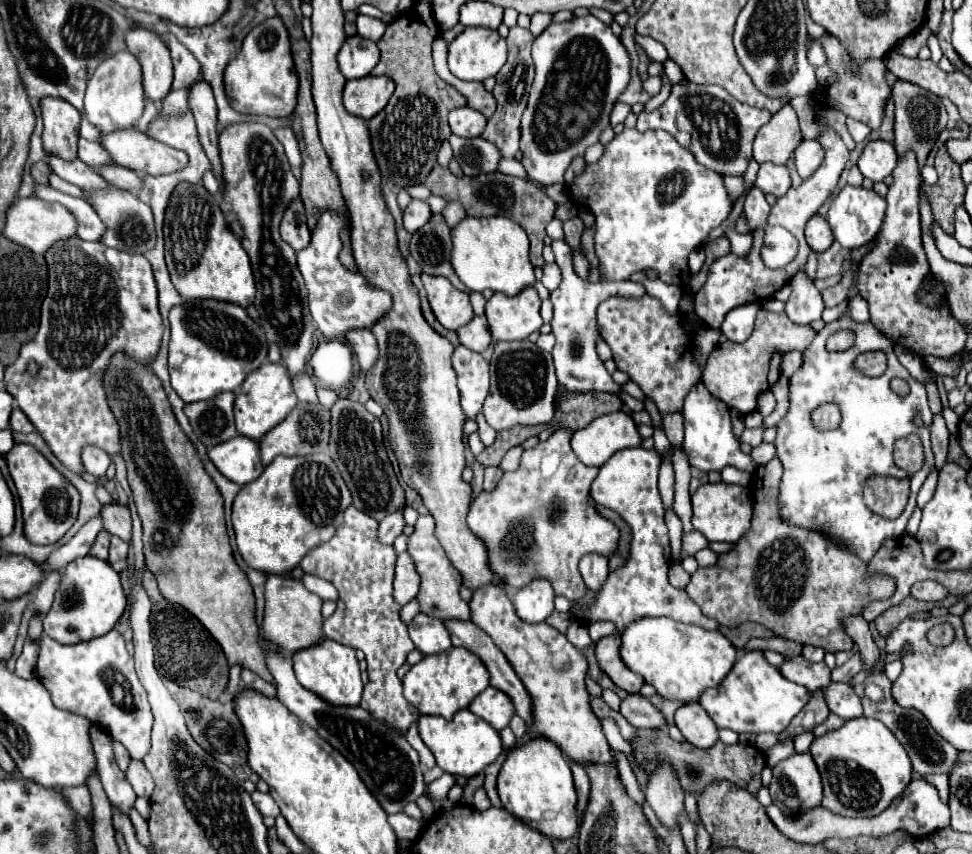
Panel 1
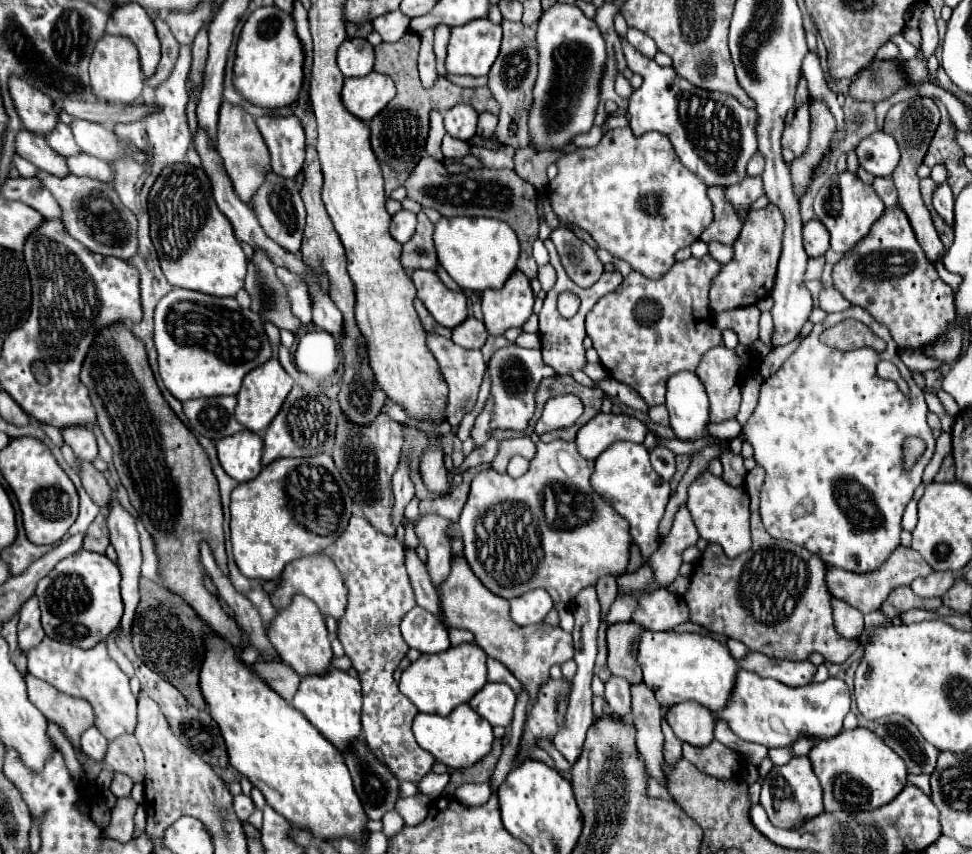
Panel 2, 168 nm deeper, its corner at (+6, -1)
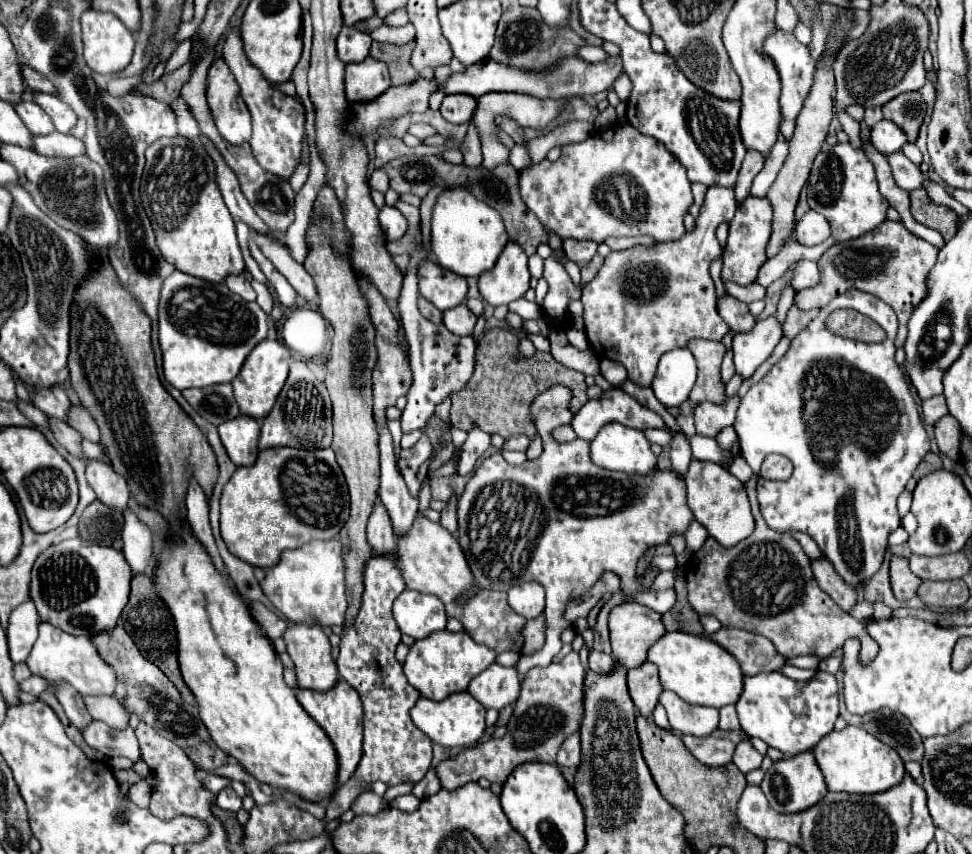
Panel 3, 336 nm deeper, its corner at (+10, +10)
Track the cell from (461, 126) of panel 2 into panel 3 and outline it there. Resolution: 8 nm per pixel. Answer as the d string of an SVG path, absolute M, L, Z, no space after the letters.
M448 94L442 100L440 114L452 124L470 122L476 110L476 100L468 94Z

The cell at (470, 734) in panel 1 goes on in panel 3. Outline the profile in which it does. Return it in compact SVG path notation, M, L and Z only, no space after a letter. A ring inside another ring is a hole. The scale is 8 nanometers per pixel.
M468 692L450 694L450 698L446 698L442 702L434 702L430 698L420 698L416 702L416 706L412 708L412 712L410 712L414 724L424 734L428 734L432 742L436 742L440 746L446 746L446 748L474 746L486 730L484 714L486 714L486 708L474 696L470 696ZM458 742L466 742L466 744L458 744Z

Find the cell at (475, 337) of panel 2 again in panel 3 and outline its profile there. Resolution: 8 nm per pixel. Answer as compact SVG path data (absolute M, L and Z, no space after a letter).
M466 304L454 306L444 314L444 324L448 330L452 330L456 336L472 336L474 332L474 324L476 324L476 316L470 312L470 308Z

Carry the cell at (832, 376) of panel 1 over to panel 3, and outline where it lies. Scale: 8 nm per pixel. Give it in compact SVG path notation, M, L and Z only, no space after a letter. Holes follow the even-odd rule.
M856 288L848 290L824 306L820 314L790 342L782 360L778 360L770 372L748 390L734 422L742 458L754 474L760 472L768 454L782 454L794 464L794 474L788 480L758 478L758 500L766 524L780 532L800 530L812 536L824 556L832 562L834 570L850 586L866 584L878 572L888 548L888 534L900 526L896 498L930 450L930 438L918 416L914 392L894 360L896 330L898 318L886 302ZM838 308L852 308L872 318L886 330L886 340L866 344L832 334L824 326L824 320Z

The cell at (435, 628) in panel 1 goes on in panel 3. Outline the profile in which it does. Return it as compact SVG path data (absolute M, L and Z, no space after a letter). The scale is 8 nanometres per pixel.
M406 588L394 600L394 620L398 622L402 634L408 634L418 640L426 638L436 630L444 630L448 616L440 598Z

